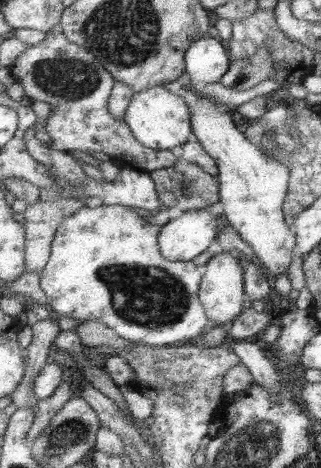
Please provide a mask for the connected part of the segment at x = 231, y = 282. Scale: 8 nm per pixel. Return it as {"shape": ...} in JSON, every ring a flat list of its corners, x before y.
{"shape":[[231,252,214,255,207,263,207,272,200,288,200,299,212,326,230,325,245,310,245,268]]}

